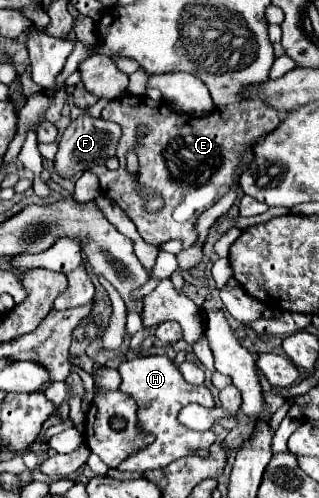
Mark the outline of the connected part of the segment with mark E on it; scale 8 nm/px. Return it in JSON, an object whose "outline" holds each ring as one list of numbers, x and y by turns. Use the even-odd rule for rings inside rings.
{"outline":[[124,95,116,101,110,101,102,109,102,119,114,121,122,127,122,137,118,145,120,167,108,171,104,165,94,167,92,173,100,179,100,189,112,201,116,201,128,219,136,225,142,239,150,245,162,245,170,239,182,239,184,249,188,249,196,239,196,221,198,215,210,209,222,193,228,193,238,177,238,167,242,163,242,153,252,141,260,139,264,133,270,133,278,127,280,117,266,99,248,99,224,109,214,109,210,115,194,117,184,113,170,111,164,103,152,101,146,95],[148,125,148,135,136,141,136,127],[130,149,138,151,140,173,138,177,126,171,126,153],[146,185,164,197,164,209,158,213,146,213,144,199,138,193,138,187]]}

